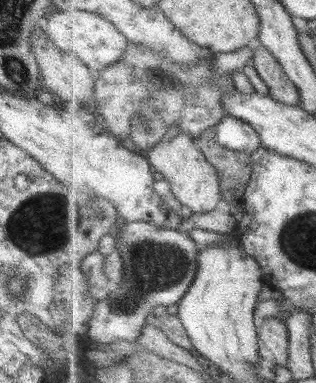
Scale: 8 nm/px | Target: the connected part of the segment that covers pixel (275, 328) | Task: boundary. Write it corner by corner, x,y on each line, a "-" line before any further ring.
278,316
269,317
260,327
261,340
266,351
282,366
291,364
290,332
287,321
282,321

